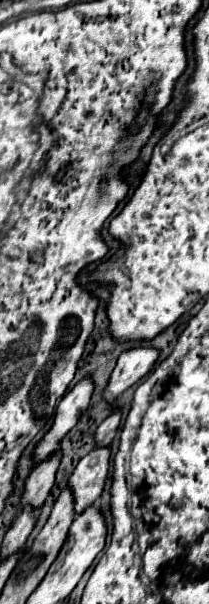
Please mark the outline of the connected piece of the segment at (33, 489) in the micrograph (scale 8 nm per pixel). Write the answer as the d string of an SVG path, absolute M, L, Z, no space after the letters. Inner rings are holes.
M56 453L50 461L42 463L38 469L34 469L24 485L22 497L20 497L20 507L22 505L38 505L38 509L44 505L46 497L50 495L50 489L54 485L54 473L60 463L60 453Z

